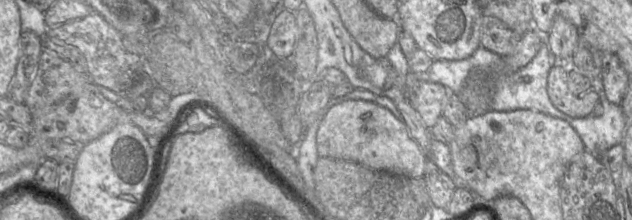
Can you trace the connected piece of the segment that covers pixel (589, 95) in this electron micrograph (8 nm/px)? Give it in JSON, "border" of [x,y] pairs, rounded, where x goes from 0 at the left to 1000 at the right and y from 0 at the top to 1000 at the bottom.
{"border":[[[881,282],[870,314],[866,359],[866,423],[872,468],[888,509],[907,536],[929,532],[938,505],[949,436],[937,395],[910,436],[899,391],[900,282]]]}

